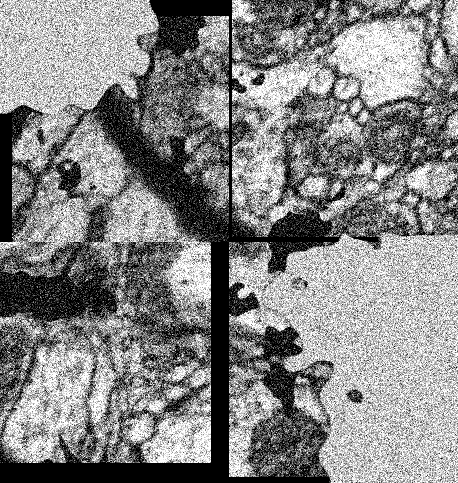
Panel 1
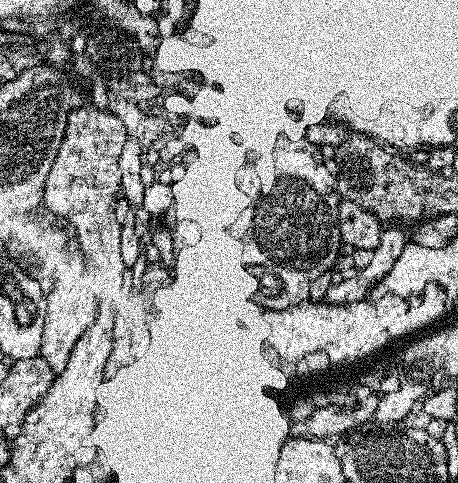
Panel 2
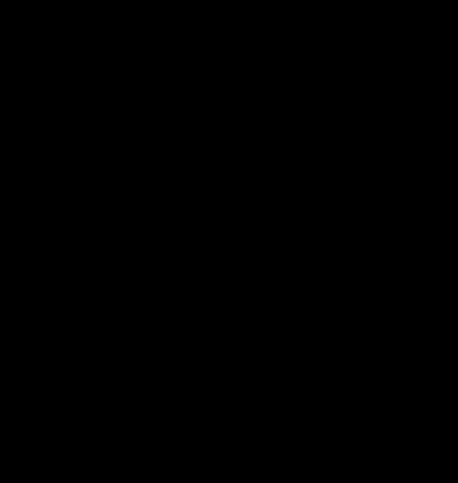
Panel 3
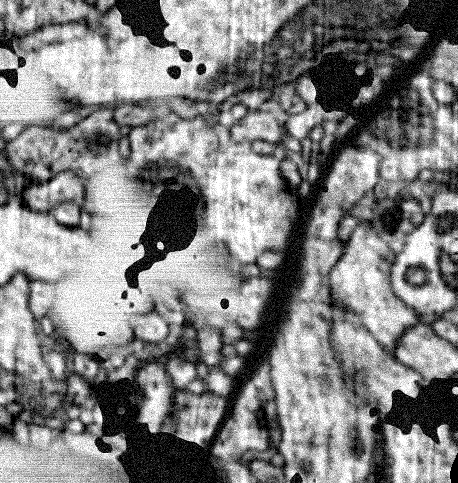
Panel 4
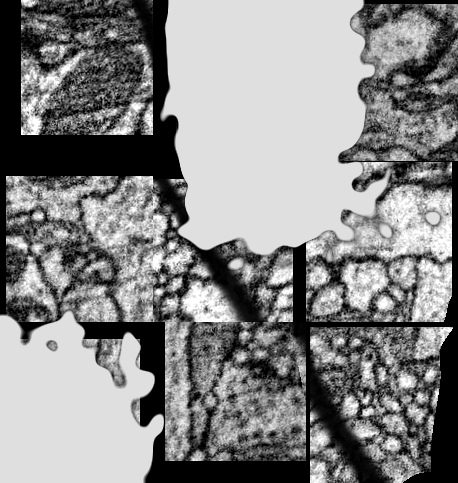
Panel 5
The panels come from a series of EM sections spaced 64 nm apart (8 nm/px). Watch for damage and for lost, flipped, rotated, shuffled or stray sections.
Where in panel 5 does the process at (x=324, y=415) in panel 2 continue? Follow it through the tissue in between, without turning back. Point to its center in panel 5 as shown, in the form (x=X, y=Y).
(x=315, y=440)

